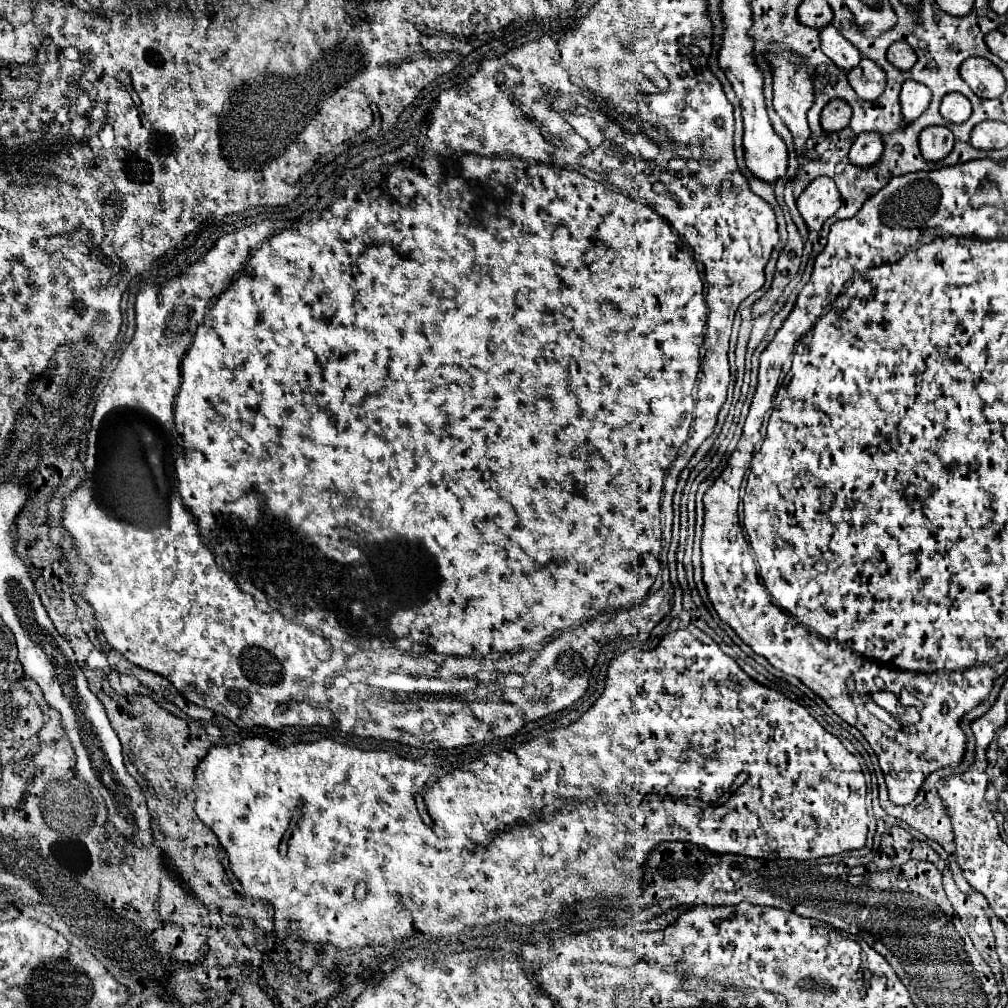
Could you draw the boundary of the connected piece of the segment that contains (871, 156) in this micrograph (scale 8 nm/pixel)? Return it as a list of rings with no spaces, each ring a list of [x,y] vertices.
[[[865,133],[859,135],[849,151],[849,161],[857,167],[871,167],[873,163],[877,163],[877,159],[881,159],[883,153],[883,141],[877,133]]]

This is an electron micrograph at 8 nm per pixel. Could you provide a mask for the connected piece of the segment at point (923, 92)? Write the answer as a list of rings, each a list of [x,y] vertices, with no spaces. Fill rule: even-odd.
[[[905,81],[901,87],[901,117],[903,123],[909,125],[915,119],[919,119],[931,103],[931,91],[917,83],[917,81]]]

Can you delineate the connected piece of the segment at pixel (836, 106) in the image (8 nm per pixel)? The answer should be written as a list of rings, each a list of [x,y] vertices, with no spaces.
[[[841,99],[829,101],[821,111],[821,127],[827,133],[845,129],[849,125],[849,119],[851,119],[851,107]]]

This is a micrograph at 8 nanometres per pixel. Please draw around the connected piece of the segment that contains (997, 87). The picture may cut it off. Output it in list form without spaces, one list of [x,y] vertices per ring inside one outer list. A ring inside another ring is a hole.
[[[969,57],[959,69],[963,81],[981,99],[997,99],[1005,91],[1005,79],[1001,71],[983,57]]]

